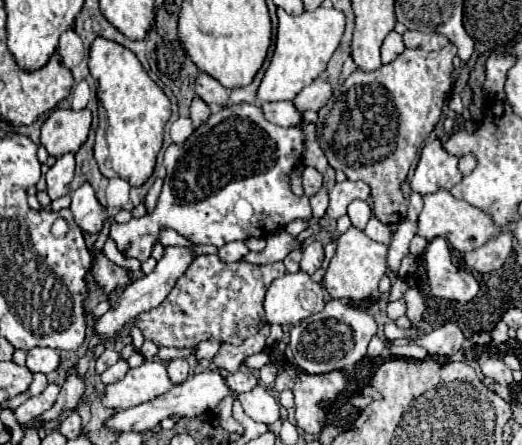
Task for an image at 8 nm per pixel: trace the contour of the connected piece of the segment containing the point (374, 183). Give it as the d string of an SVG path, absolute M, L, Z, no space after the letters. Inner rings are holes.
M452 42L438 52L408 48L394 62L380 66L374 72L356 70L350 78L346 78L342 90L340 86L334 88L328 104L318 110L316 134L328 164L334 170L342 170L348 180L362 180L370 184L374 200L374 216L384 224L396 224L406 218L408 202L402 196L400 184L406 180L408 168L416 158L418 148L434 130L440 118L440 110L446 98L444 94L448 94L452 88L452 70L454 70L452 58L456 56L456 52L458 48Z

